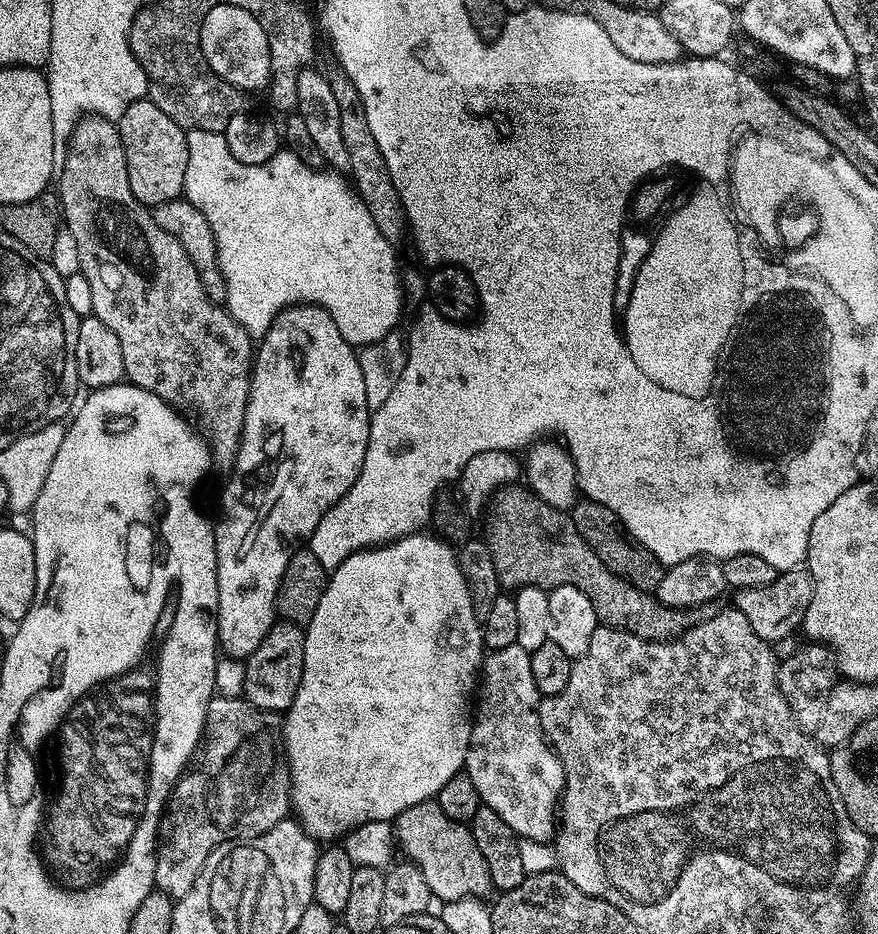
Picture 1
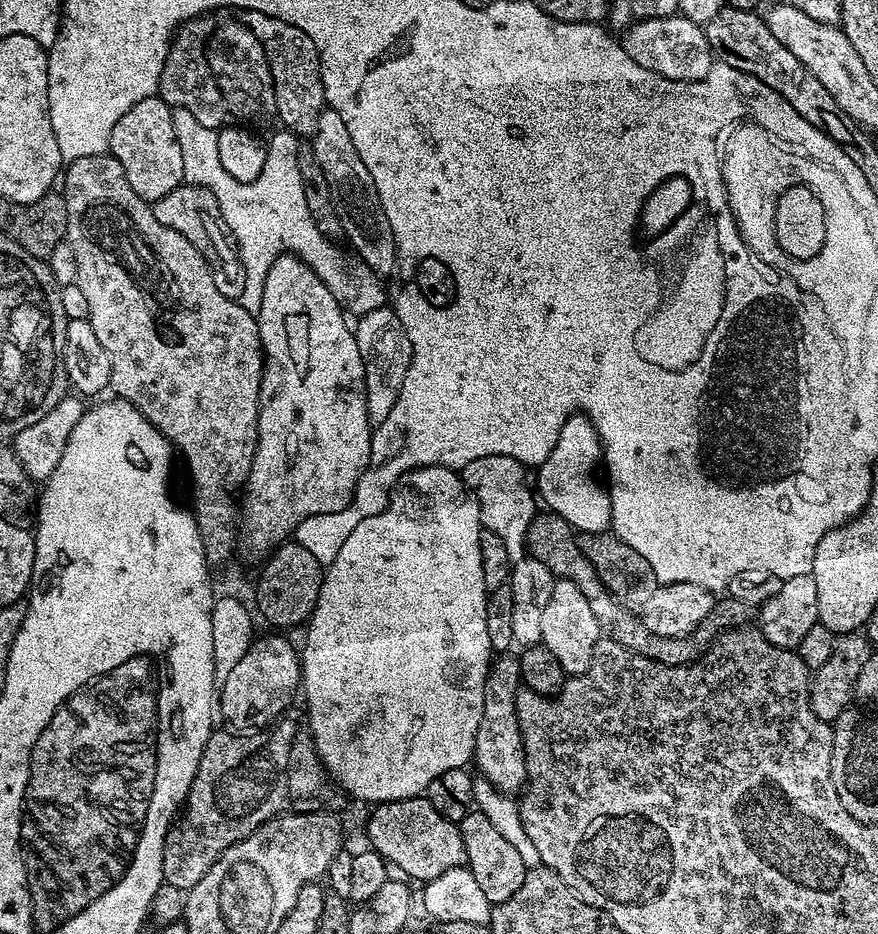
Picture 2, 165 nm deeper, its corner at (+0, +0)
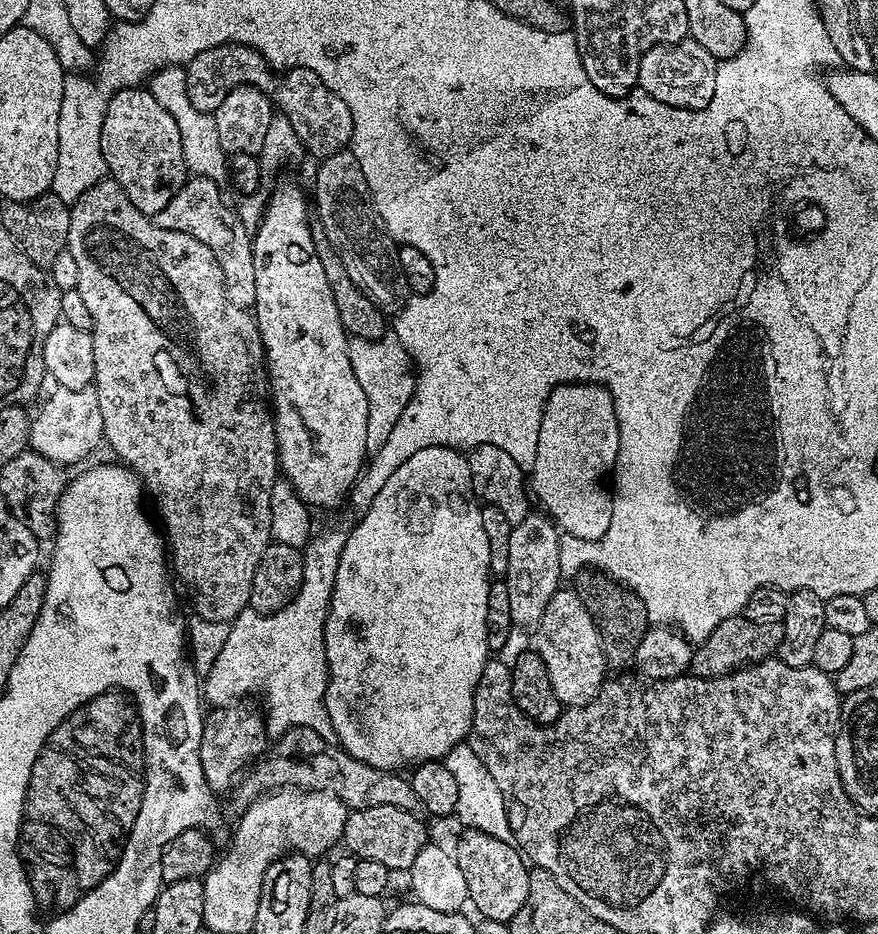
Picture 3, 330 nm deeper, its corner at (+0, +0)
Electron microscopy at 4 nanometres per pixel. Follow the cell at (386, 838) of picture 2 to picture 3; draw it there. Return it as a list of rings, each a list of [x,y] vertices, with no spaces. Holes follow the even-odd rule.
[[[370,806],[349,811],[342,844],[357,860],[382,862],[390,870],[411,869],[414,858],[429,843],[430,836],[416,812],[407,812],[398,806]]]

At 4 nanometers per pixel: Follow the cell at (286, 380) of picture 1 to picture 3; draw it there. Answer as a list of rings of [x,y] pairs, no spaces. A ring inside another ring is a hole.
[[[284,184],[272,197],[270,195],[267,197],[266,207],[261,215],[260,222],[254,229],[252,253],[254,254],[254,282],[258,285],[254,315],[256,324],[260,327],[260,337],[264,343],[264,355],[270,385],[270,404],[274,409],[276,422],[276,455],[280,458],[279,471],[282,473],[283,479],[292,485],[293,490],[297,492],[305,505],[311,506],[313,509],[315,509],[314,507],[336,508],[343,500],[345,503],[349,499],[351,490],[356,481],[359,480],[370,456],[368,439],[366,438],[368,403],[366,402],[366,394],[362,394],[362,386],[358,383],[358,378],[354,378],[354,366],[350,366],[350,354],[348,353],[350,337],[338,318],[338,306],[334,306],[334,294],[330,294],[330,282],[326,282],[326,273],[322,270],[318,250],[314,250],[314,238],[312,237],[310,223],[310,200],[309,197],[308,200],[304,197],[304,192],[298,185]]]

